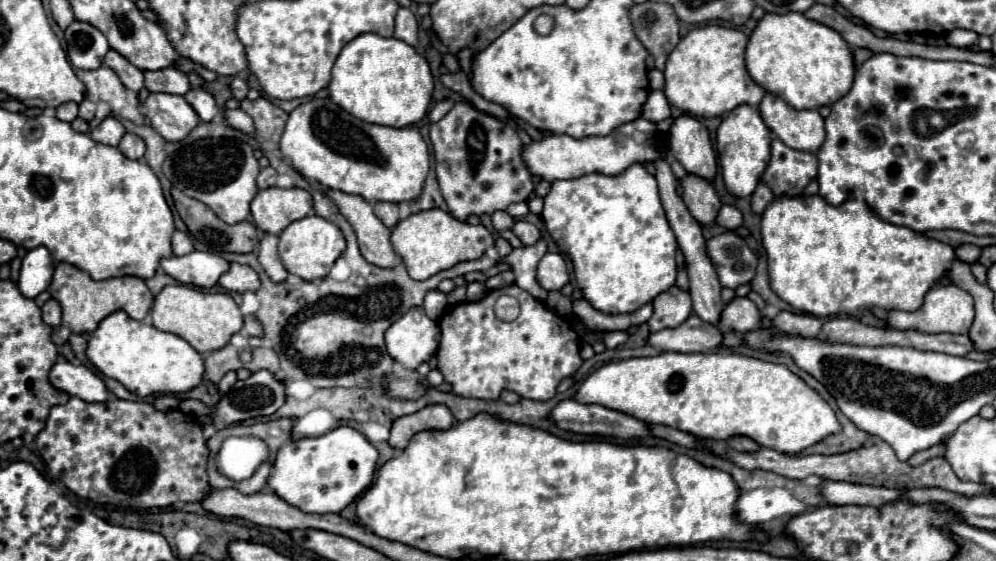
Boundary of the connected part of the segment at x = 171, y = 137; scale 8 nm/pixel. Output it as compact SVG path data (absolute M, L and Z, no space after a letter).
M150 94L146 100L146 108L152 128L166 142L178 142L186 138L188 132L200 122L192 106L188 106L188 102L184 100L184 96Z

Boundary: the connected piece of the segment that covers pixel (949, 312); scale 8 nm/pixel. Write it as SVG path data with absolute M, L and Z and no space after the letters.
M936 286L932 288L926 298L924 298L924 306L916 312L902 312L902 310L894 310L888 314L888 326L890 328L898 328L898 330L920 330L924 334L940 334L940 332L950 332L950 334L968 334L970 326L974 322L974 302L972 296L954 286Z

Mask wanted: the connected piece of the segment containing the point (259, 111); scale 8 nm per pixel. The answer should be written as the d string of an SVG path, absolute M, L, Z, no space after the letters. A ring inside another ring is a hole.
M258 98L258 100L242 100L240 108L252 116L254 126L256 126L256 136L262 138L270 138L272 142L280 142L284 124L288 114L282 112L280 108L276 108L272 102L268 102L266 98Z

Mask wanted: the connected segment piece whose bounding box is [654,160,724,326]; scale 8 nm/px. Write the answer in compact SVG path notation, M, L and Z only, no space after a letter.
M656 160L654 162L656 166L656 180L658 180L658 188L660 188L660 200L662 200L662 206L664 206L664 212L666 212L666 218L668 218L668 224L676 236L676 242L684 254L684 262L686 262L686 272L688 272L688 278L690 278L690 296L692 296L692 304L694 304L694 312L696 316L700 316L704 322L710 322L714 326L718 326L718 318L720 318L720 312L724 308L722 300L720 300L720 290L722 290L722 284L718 280L718 274L716 274L716 268L712 266L710 262L710 256L706 252L706 240L702 236L702 228L700 224L692 218L692 214L688 212L688 208L684 206L682 198L676 194L676 184L678 180L674 178L672 170L670 170L670 164L666 160Z

